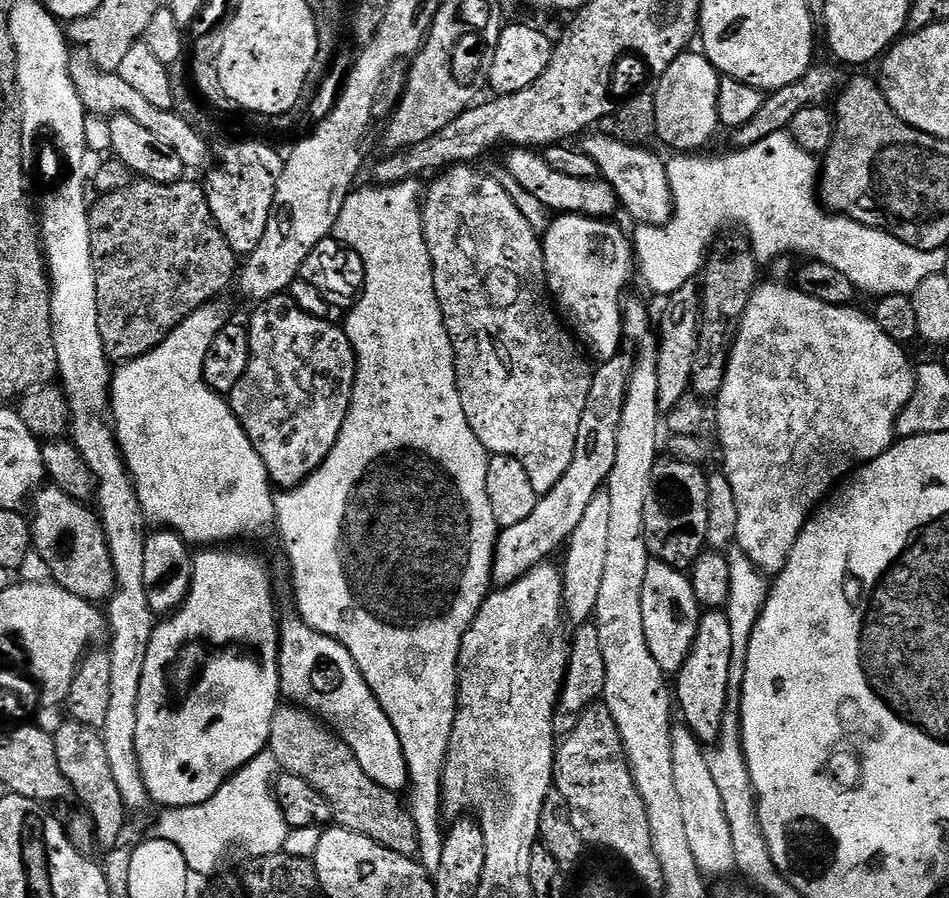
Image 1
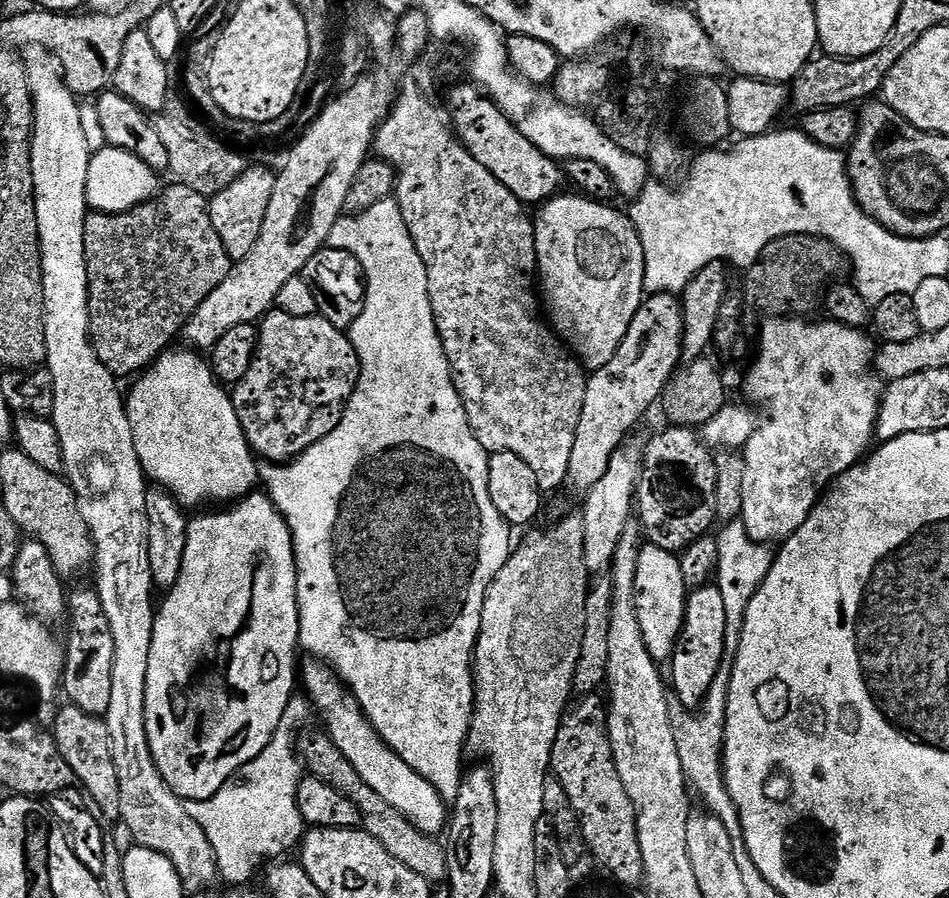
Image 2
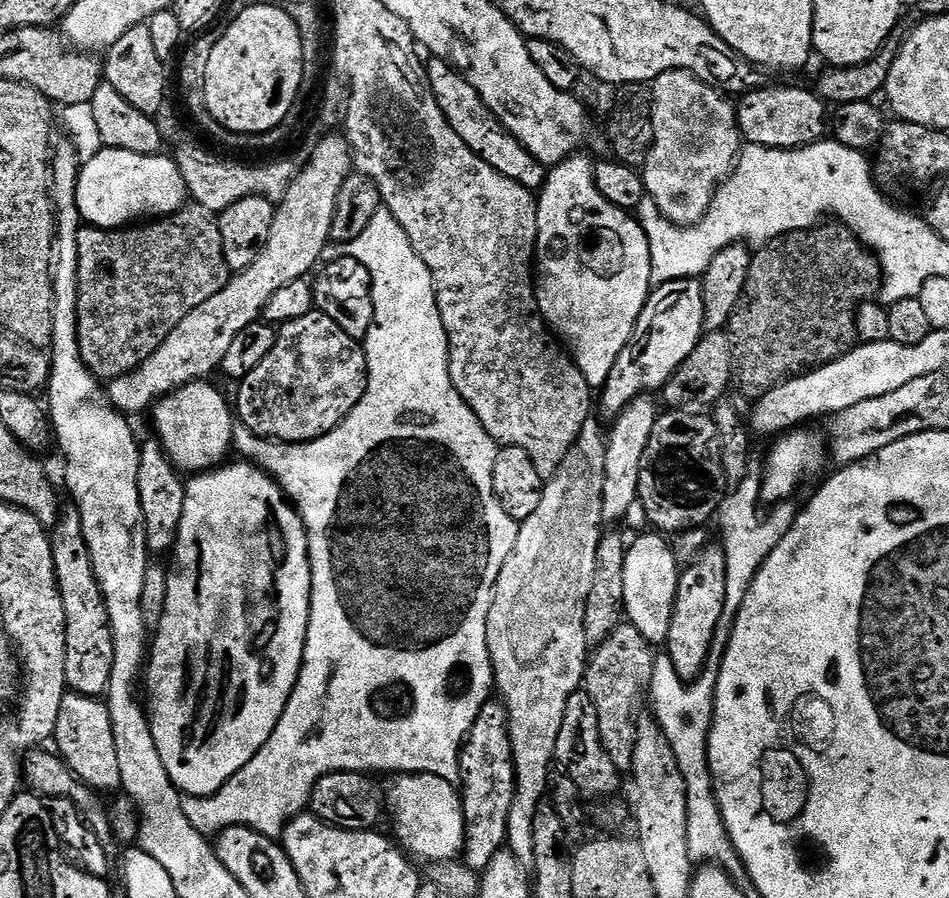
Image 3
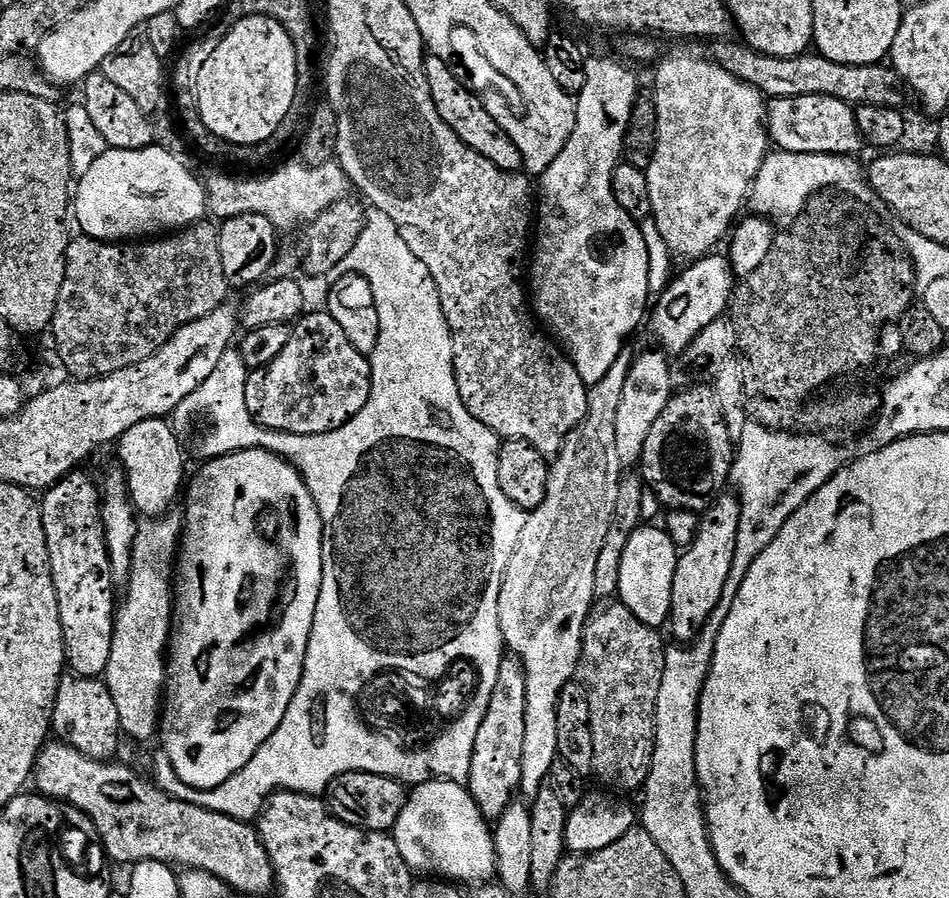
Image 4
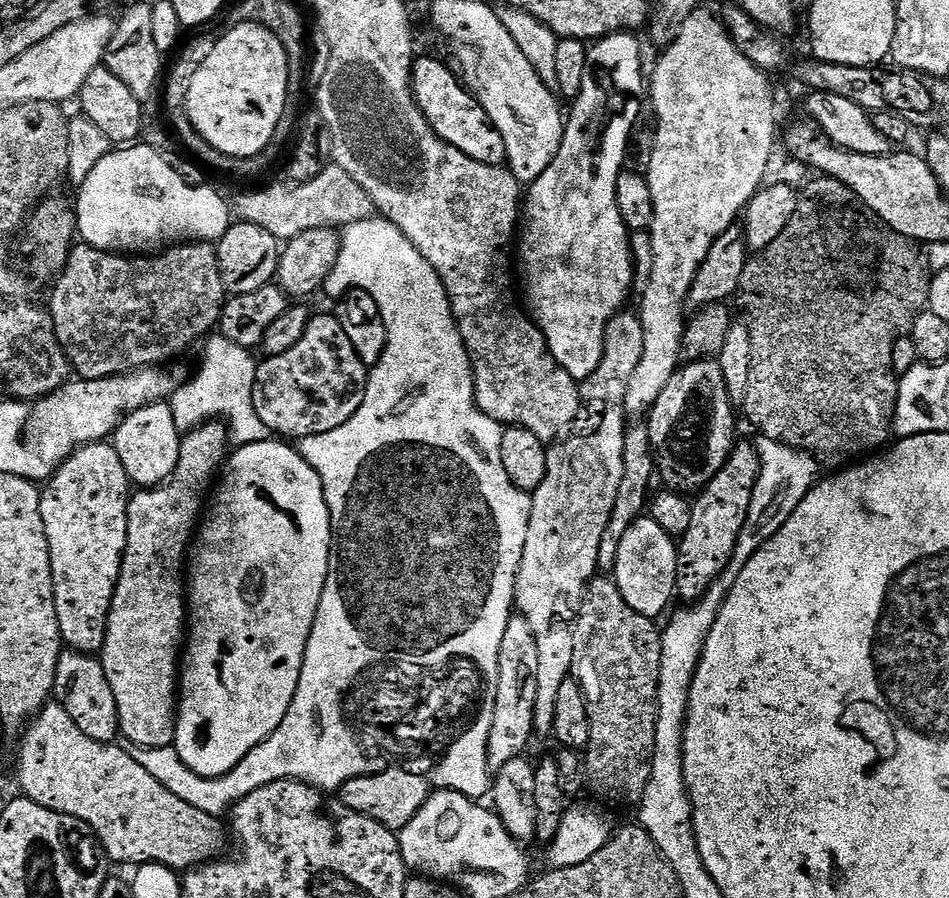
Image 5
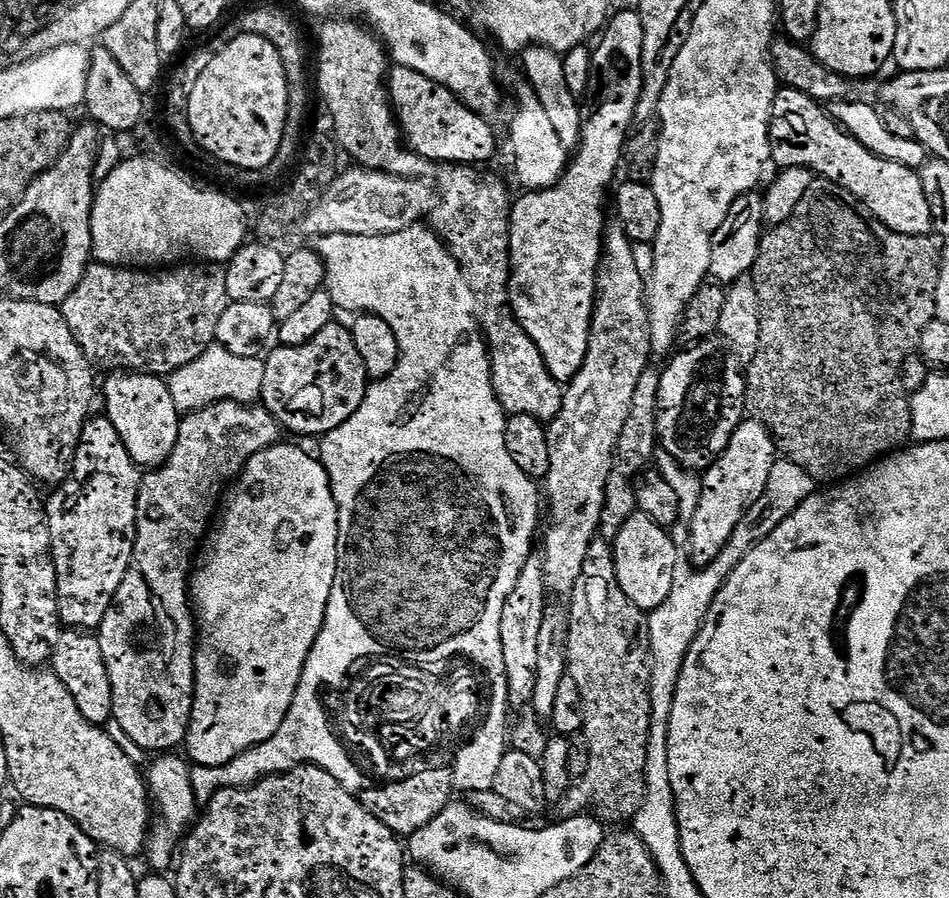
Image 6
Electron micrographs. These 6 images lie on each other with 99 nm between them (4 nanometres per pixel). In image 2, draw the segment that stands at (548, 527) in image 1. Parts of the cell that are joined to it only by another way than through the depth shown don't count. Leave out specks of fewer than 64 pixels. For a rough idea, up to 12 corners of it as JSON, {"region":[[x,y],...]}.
{"region":[[651,293],[588,377],[567,491],[586,494],[682,364],[684,305]]}

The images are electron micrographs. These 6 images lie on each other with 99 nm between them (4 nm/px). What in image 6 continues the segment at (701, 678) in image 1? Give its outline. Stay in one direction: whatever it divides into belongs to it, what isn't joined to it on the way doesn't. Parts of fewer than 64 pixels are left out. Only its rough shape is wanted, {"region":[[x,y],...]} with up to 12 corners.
{"region":[[759,419],[704,469],[688,528],[693,565],[722,554],[777,459]]}

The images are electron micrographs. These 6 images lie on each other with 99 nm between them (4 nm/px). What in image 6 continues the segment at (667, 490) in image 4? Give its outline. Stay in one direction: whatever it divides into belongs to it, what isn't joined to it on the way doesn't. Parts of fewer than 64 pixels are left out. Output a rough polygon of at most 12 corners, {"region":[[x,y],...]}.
{"region":[[723,339],[659,373],[657,434],[700,474],[745,419],[746,372]]}

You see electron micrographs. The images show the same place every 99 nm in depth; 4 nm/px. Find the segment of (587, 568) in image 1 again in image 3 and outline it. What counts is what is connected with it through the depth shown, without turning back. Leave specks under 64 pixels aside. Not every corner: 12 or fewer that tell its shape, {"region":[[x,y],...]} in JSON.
{"region":[[651,395],[611,421],[605,521],[637,503],[646,442],[658,419]]}

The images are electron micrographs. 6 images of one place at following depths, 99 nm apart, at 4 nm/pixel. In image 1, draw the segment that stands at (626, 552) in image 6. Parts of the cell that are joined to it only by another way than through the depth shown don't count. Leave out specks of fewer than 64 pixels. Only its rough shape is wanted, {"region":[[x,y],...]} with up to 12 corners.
{"region":[[649,563],[642,626],[654,662],[675,674],[702,609],[679,568]]}

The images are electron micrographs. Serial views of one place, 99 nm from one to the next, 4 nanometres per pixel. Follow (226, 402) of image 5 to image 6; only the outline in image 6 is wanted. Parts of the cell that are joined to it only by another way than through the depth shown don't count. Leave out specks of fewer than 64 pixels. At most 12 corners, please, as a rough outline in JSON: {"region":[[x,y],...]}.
{"region":[[219,346],[167,377],[181,414],[260,400],[264,360]]}

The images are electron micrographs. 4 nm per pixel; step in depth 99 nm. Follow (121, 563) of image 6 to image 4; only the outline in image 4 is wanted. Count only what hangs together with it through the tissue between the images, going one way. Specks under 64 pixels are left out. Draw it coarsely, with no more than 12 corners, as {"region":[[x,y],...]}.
{"region":[[70,472],[40,504],[64,658],[103,677],[114,587],[102,488]]}

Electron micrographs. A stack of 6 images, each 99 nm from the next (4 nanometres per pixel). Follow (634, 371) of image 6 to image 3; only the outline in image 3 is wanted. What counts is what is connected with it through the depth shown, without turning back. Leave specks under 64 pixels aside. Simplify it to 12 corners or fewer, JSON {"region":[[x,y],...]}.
{"region":[[606,428],[520,524],[486,626],[508,709],[507,851],[534,862],[558,730],[590,659]]}

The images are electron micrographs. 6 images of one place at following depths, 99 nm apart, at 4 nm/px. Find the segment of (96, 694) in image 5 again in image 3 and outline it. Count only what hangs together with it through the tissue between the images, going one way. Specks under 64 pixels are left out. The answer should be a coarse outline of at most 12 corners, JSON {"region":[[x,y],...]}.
{"region":[[65,691],[54,748],[93,790],[120,788],[107,703]]}

